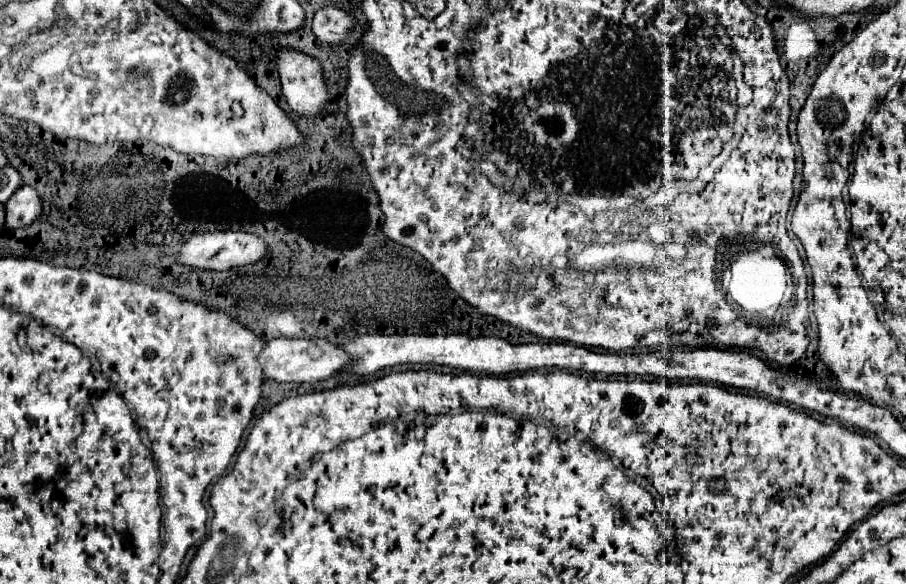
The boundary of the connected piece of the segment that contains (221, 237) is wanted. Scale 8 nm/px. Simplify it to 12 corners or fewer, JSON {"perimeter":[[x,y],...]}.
{"perimeter":[[203,232],[179,262],[203,270],[251,266],[269,246],[247,232]]}

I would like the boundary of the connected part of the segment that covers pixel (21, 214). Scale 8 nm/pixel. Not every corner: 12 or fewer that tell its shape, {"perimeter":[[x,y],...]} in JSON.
{"perimeter":[[21,186],[5,204],[5,226],[29,226],[43,210],[39,194]]}

